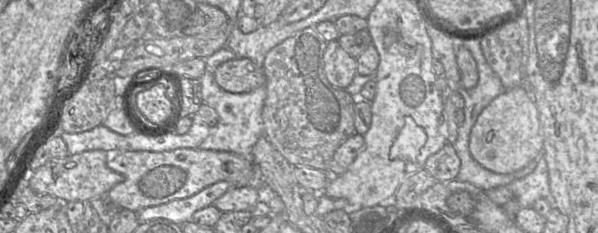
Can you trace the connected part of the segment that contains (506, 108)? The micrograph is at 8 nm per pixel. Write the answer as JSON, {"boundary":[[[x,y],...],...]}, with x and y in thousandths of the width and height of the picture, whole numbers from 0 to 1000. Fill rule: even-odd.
{"boundary":[[[875,369],[844,386],[801,494],[786,575],[791,682],[818,734],[851,747],[881,712],[908,639],[901,481]]]}

